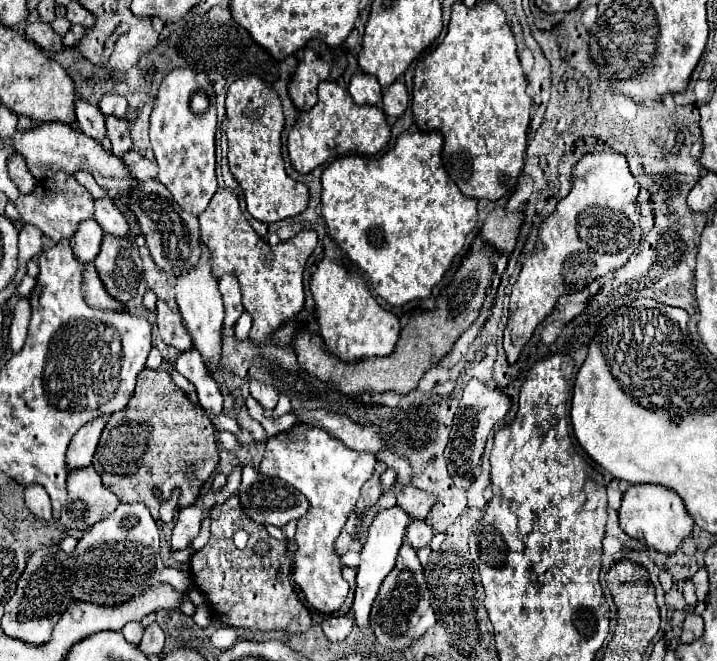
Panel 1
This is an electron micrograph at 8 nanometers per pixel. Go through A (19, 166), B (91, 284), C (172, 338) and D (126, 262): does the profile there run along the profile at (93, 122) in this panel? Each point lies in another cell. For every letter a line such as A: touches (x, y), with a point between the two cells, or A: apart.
A: apart
B: apart
C: apart
D: apart

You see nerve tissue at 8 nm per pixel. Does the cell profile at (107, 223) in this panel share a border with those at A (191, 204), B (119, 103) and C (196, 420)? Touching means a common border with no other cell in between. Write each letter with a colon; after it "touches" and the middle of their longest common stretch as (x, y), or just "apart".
A: apart
B: apart
C: apart

